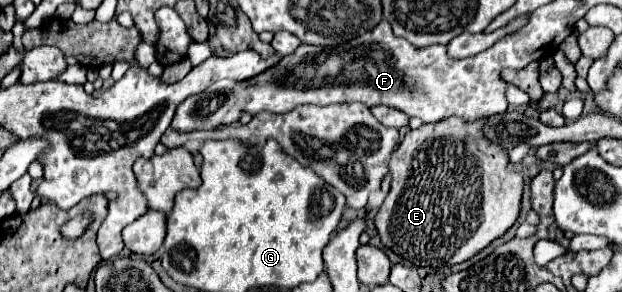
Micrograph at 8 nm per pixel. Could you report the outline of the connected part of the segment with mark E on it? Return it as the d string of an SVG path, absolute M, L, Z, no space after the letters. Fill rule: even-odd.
M451 116L437 124L423 124L417 130L409 130L391 154L391 190L375 216L375 226L381 242L415 266L439 268L465 262L503 236L517 220L523 176L515 168L509 168L507 152L501 146L493 146L481 138L481 122L465 124L461 118Z

